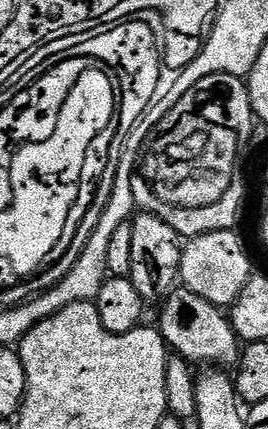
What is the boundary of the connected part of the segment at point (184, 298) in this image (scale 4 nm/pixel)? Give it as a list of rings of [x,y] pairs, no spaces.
[[[177,286],[159,308],[158,331],[175,355],[196,366],[228,366],[224,364],[235,365],[239,361],[242,341],[232,328],[231,319],[216,305],[206,302],[206,298],[198,298],[189,288]]]

